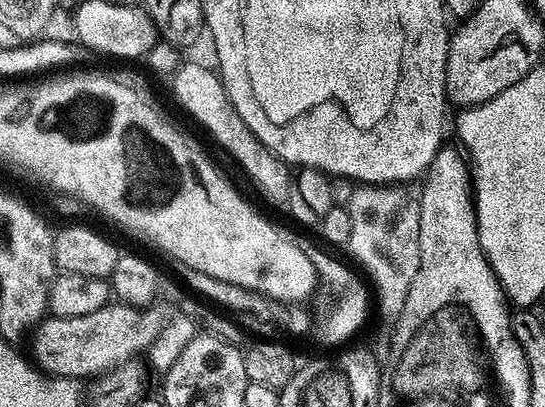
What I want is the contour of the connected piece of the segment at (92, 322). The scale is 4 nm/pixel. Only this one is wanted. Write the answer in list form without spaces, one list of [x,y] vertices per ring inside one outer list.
[[[111,302],[100,310],[92,310],[92,314],[80,314],[76,318],[47,315],[32,333],[29,355],[43,372],[54,378],[92,378],[129,361],[126,359],[140,348],[147,349],[154,341],[156,324],[137,308]]]

